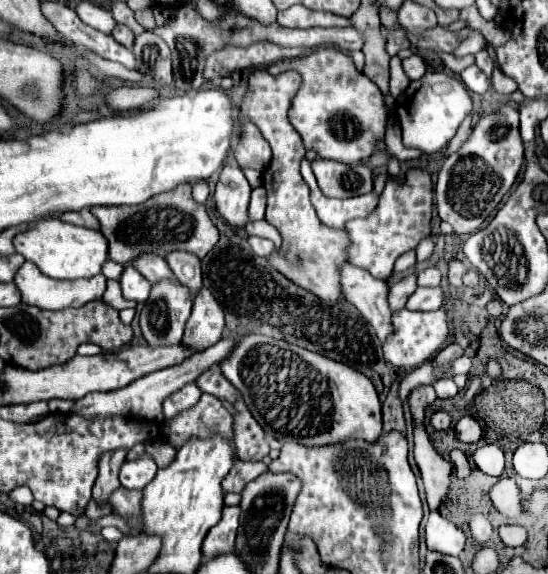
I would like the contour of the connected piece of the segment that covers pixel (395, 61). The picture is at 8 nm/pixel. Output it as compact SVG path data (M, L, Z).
M393 57L391 59L391 89L405 89L409 85L409 77L405 75L401 67L401 59Z

